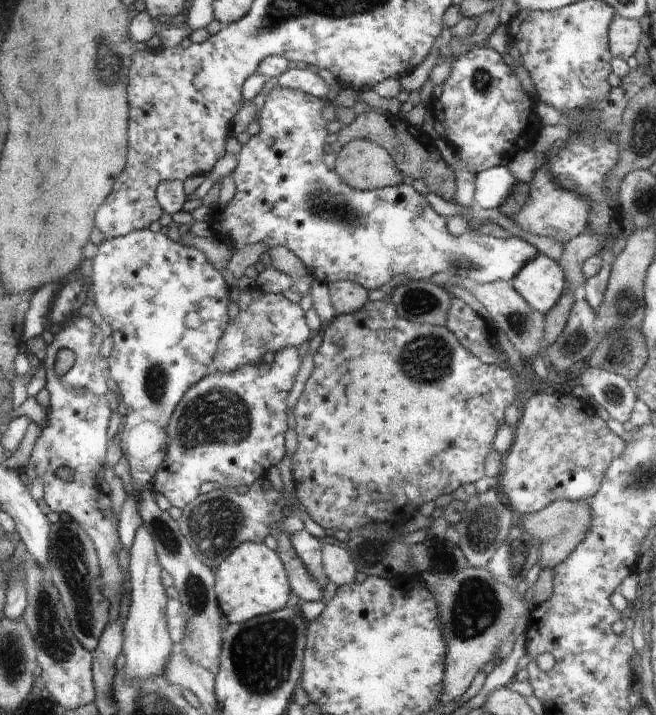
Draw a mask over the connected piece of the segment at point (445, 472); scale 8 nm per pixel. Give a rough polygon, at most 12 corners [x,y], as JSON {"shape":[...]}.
{"shape":[[367,302],[293,403],[305,515],[406,520],[510,452],[525,379]]}

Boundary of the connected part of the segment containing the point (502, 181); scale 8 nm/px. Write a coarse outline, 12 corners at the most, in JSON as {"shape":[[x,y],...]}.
{"shape":[[505,165],[475,177],[473,202],[500,208],[520,182]]}

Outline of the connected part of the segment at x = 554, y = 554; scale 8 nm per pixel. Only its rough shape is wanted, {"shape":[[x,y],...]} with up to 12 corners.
{"shape":[[555,500],[521,516],[554,568],[587,538],[589,500]]}

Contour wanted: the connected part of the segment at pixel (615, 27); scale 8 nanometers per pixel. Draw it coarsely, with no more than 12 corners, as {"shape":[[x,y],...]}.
{"shape":[[615,14],[610,48],[628,60],[640,46],[640,22]]}

